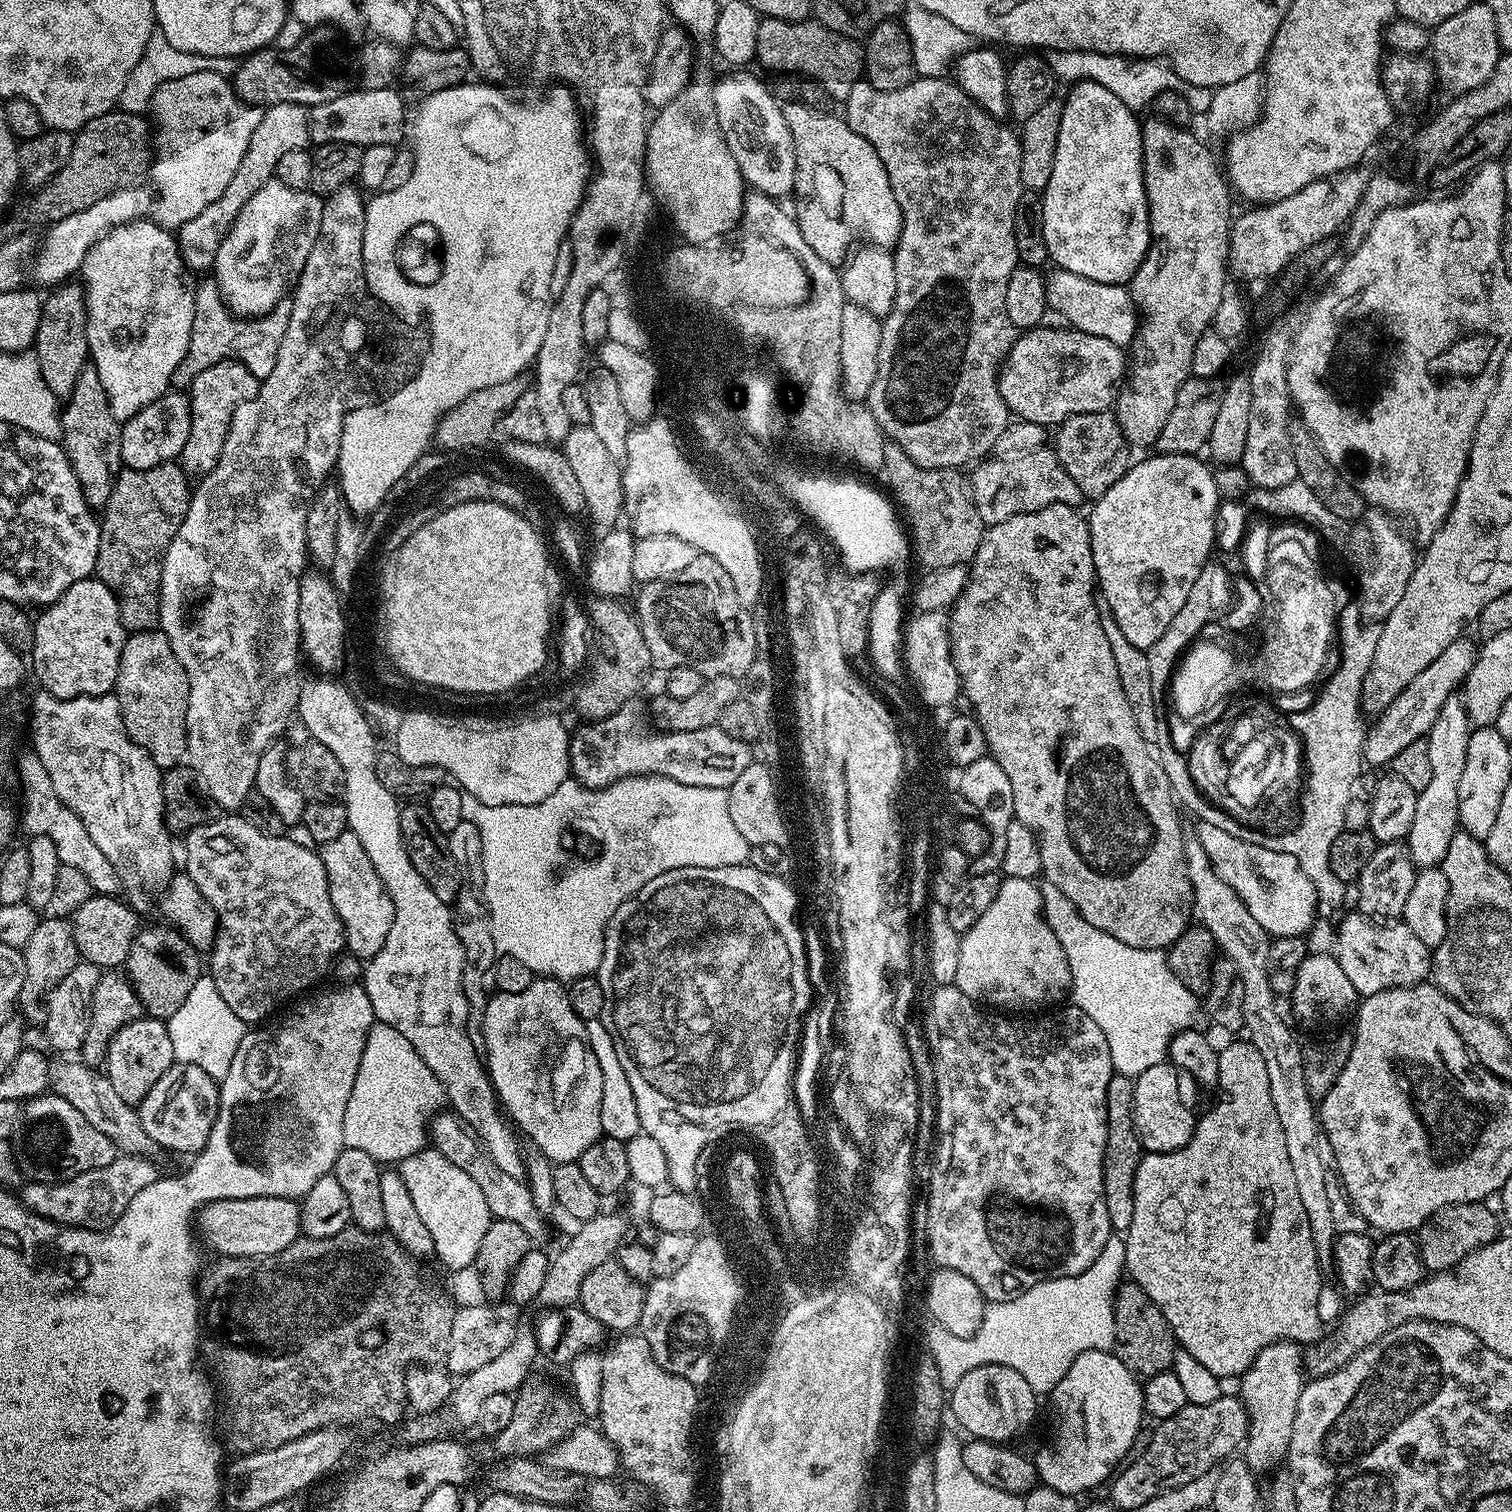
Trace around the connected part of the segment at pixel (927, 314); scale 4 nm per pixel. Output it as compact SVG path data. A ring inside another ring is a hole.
M943 75L922 76L914 78L906 86L898 90L878 90L867 78L861 78L850 90L848 99L843 101L843 119L848 121L854 134L862 134L870 146L882 158L882 166L886 166L886 178L890 178L890 190L902 210L902 230L900 241L896 243L892 261L896 267L896 293L894 306L883 317L880 329L882 342L878 352L878 374L874 374L874 386L870 386L866 407L872 411L878 426L884 431L891 443L897 444L914 463L923 468L963 469L963 464L971 465L979 462L995 449L1002 430L1010 423L1010 413L1000 393L999 375L1001 367L1012 349L1018 329L1010 322L1006 314L1006 286L1010 283L1010 274L1018 267L1016 259L1016 243L1014 242L1014 214L1018 210L1018 202L1022 185L1020 182L1020 137L1012 132L997 117L978 106L951 79L944 80Z

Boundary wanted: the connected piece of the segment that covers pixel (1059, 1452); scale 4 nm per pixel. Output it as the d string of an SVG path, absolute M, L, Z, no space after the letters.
M1086 1350L1082 1354L1078 1354L1078 1358L1074 1358L1070 1370L1066 1370L1066 1374L1062 1374L1058 1386L1053 1388L1050 1393L1050 1399L1052 1399L1053 1406L1056 1407L1056 1440L1050 1441L1049 1444L1042 1445L1037 1452L1034 1452L1036 1474L1039 1483L1043 1485L1043 1487L1049 1488L1050 1490L1058 1490L1058 1494L1079 1497L1081 1495L1080 1492L1088 1492L1091 1488L1098 1487L1104 1479L1105 1483L1105 1481L1121 1467L1122 1461L1138 1438L1142 1425L1145 1423L1143 1420L1146 1420L1146 1413L1144 1411L1144 1390L1141 1381L1118 1359L1115 1351L1109 1350L1103 1352L1102 1350Z

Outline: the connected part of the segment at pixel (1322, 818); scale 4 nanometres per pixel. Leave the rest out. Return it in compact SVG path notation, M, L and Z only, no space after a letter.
M1347 603L1339 614L1340 664L1320 688L1310 707L1290 716L1292 728L1302 745L1302 764L1306 769L1302 787L1308 791L1304 812L1308 812L1308 816L1304 816L1300 832L1289 827L1277 840L1269 839L1267 845L1270 850L1292 854L1324 898L1336 896L1346 888L1345 881L1339 880L1334 870L1330 870L1330 846L1334 846L1334 838L1345 831L1346 802L1349 801L1354 778L1358 778L1362 771L1366 723L1360 695L1366 674L1374 662L1374 650L1378 650L1379 637L1379 627L1362 619L1359 603Z

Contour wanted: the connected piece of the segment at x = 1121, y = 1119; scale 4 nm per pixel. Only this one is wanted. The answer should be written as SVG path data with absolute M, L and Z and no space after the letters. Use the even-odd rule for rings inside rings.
M1114 1074L1110 1078L1110 1086L1106 1086L1106 1154L1102 1158L1102 1186L1104 1187L1106 1214L1110 1214L1112 1227L1120 1234L1127 1232L1131 1220L1134 1219L1134 1174L1138 1174L1142 1155L1140 1135L1136 1133L1132 1113L1135 1085L1136 1081L1133 1077Z

